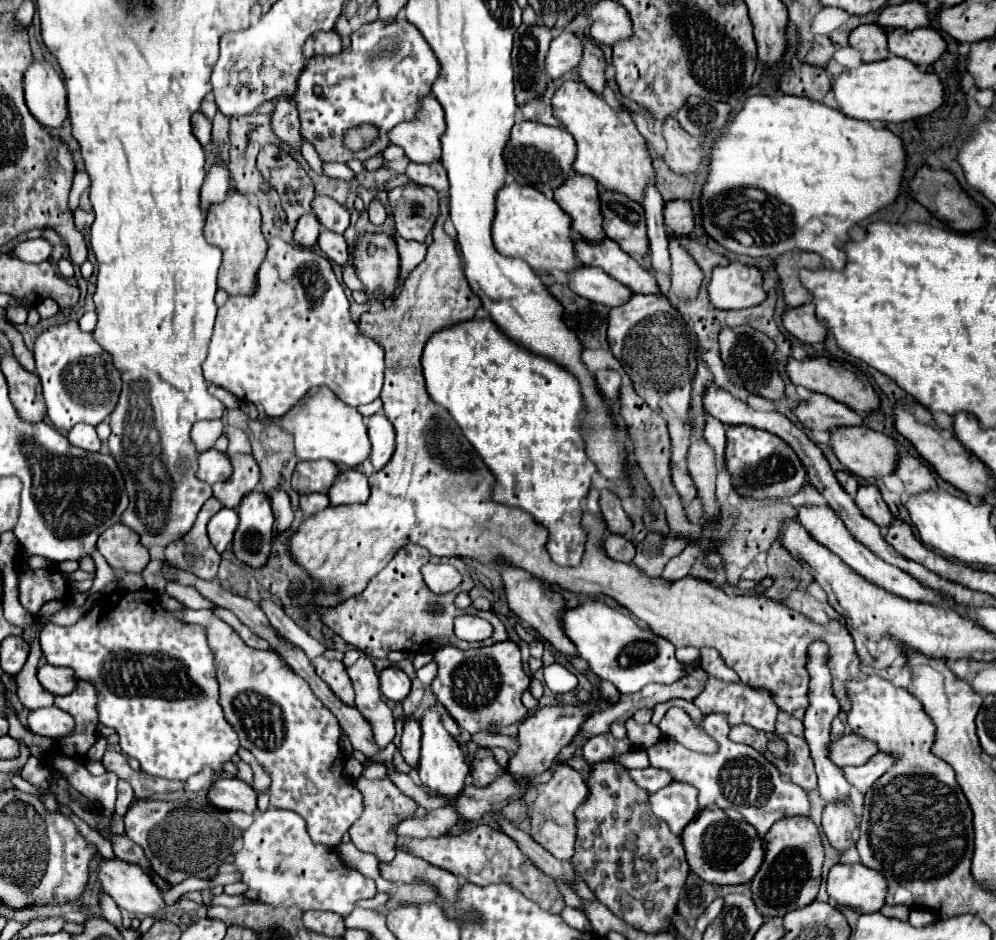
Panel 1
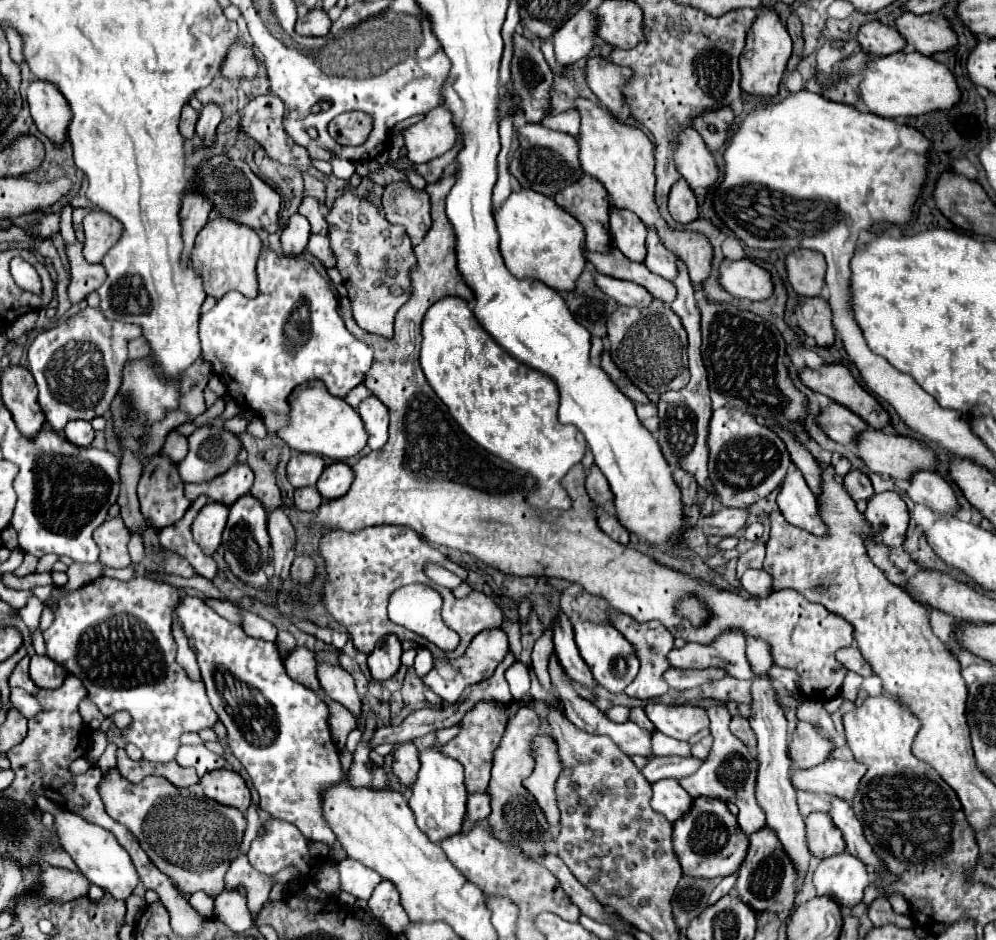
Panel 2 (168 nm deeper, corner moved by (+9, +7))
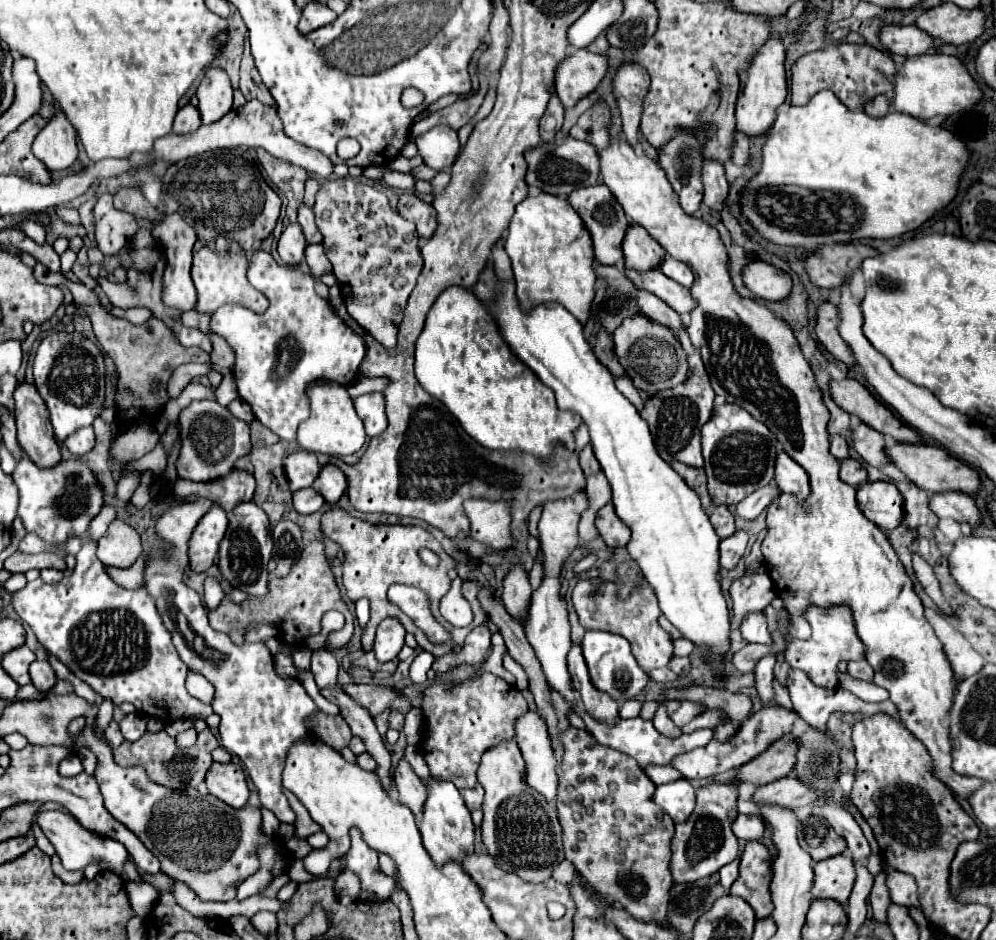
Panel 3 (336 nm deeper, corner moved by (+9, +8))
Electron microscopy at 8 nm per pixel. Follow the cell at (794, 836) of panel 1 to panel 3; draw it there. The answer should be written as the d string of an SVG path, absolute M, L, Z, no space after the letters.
M746 842L740 856L740 876L732 884L730 894L744 898L752 908L756 918L766 918L774 912L770 884L772 884L772 854L762 842Z

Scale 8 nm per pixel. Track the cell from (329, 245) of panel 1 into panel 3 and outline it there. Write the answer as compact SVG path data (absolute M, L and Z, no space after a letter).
M308 244L306 246L306 262L308 262L308 266L316 278L320 278L322 274L332 270L332 264L330 264L322 244Z

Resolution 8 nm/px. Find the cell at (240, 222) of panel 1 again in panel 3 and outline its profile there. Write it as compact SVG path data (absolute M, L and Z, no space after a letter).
M228 242L226 252L218 252L210 244L202 244L194 252L194 264L192 264L192 280L198 290L196 310L212 314L218 306L228 304L228 302L236 302L236 304L242 304L242 306L258 312L258 314L264 312L268 308L268 298L262 292L254 290L254 286L248 284L248 278L246 278L248 264L250 264L250 256L234 250L234 242Z

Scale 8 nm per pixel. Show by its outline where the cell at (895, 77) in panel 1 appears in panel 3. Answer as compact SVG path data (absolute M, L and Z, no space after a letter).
M920 54L910 56L896 70L894 80L894 98L890 100L892 110L914 116L914 118L930 118L930 116L950 116L954 112L966 110L980 100L978 84L966 72L962 62L956 56L944 54Z

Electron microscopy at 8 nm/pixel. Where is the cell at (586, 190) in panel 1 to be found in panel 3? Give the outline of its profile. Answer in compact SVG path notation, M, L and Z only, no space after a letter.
M596 184L590 188L578 188L568 196L568 204L580 214L584 220L590 236L592 236L592 246L594 246L594 258L600 264L618 264L622 260L622 238L628 228L628 218L622 210L622 206L614 200L612 202L612 192L608 190L606 184Z

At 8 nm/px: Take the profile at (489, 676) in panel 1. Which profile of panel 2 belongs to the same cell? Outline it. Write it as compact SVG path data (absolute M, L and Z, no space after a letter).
M486 629L486 631L480 631L472 643L468 645L466 653L458 659L436 659L434 661L434 667L432 671L422 679L426 687L430 687L436 695L440 695L446 703L454 703L456 699L460 699L462 691L472 685L472 683L478 683L482 679L488 679L494 669L498 667L498 663L504 659L504 655L508 653L508 639L506 639L506 633L502 629Z

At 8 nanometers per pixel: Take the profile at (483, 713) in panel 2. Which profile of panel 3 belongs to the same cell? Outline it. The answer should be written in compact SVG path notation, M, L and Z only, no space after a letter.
M484 674L482 678L466 678L458 684L438 676L424 692L422 710L422 748L430 774L454 782L470 810L480 808L484 798L484 788L476 780L480 756L490 746L514 738L516 720L528 712L522 692L492 674Z

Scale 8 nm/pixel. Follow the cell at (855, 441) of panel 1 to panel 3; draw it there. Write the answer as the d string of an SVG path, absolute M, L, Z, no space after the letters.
M894 444L886 448L886 456L890 462L918 488L926 492L946 492L946 490L958 490L966 494L974 494L980 486L976 470L966 466L962 460L954 458L940 446L930 446L930 444Z

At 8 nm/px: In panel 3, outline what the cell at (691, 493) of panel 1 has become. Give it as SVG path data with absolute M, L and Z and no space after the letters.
M616 378L616 386L618 386L620 392L622 392L622 394L636 406L638 412L644 410L644 400L640 398L640 394L638 394L638 390L636 390L636 386L632 384L630 378Z

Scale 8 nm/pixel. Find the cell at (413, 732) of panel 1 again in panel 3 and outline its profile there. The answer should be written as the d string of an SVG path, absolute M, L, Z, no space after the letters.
M404 758L394 770L394 784L398 788L398 800L402 800L416 816L420 816L422 802L426 800L426 786Z

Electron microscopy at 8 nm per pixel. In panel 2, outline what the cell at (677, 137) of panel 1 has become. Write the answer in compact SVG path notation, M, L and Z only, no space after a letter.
M694 129L682 131L680 147L676 151L676 165L680 175L690 183L692 189L710 189L718 181L718 165Z

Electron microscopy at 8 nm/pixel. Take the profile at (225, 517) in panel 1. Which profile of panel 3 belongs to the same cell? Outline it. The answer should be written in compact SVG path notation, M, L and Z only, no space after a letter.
M212 504L212 508L200 518L188 542L190 568L194 572L206 572L214 564L226 526L228 526L226 512L218 504Z

